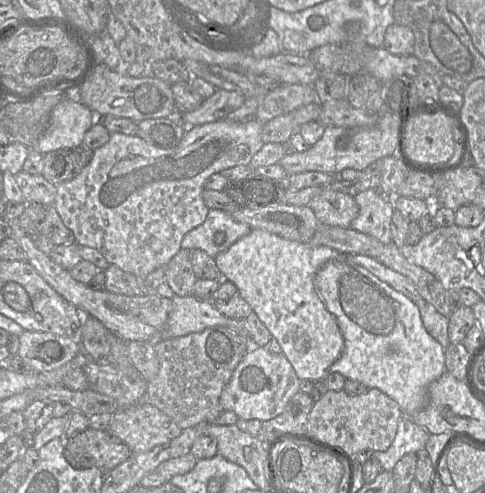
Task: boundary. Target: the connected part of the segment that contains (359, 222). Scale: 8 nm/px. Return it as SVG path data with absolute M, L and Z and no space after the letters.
M378 189L360 192L354 196L354 200L359 207L359 214L352 221L350 228L370 235L383 243L392 242L393 200L382 195Z

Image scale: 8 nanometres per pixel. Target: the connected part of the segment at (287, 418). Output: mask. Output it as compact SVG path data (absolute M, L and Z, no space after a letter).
M298 391L288 401L278 416L261 422L257 437L267 445L281 434L307 433L308 415L315 401L302 391Z

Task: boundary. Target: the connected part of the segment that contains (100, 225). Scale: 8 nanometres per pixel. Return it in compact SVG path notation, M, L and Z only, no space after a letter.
M220 119L214 122L205 123L198 126L185 126L185 134L180 143L170 149L160 148L147 143L138 135L126 135L123 133L112 133L106 144L94 150L94 155L89 164L75 178L57 185L54 207L56 208L62 222L69 228L75 236L79 246L91 247L99 251L111 265L116 265L125 272L132 273L139 278L144 278L156 268L165 266L170 259L181 249L183 237L192 229L201 225L208 214L209 208L203 200L204 183L208 177L214 173L238 166L249 165L251 158L264 145L262 140L263 124L254 119L245 123L232 122L227 119Z

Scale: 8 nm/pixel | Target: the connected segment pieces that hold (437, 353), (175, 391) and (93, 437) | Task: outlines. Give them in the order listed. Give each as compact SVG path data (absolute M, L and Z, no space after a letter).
M251 229L247 235L237 240L226 251L218 253L214 259L222 278L236 285L239 295L277 340L283 355L300 380L325 380L331 373L340 373L346 379L357 381L368 389L376 388L384 392L397 402L402 415L409 418L428 405L428 386L446 372L445 348L427 332L422 323L419 308L411 299L379 280L366 268L350 261L347 254L327 246L289 240L264 229Z
M214 326L201 332L161 339L154 347L159 371L148 382L146 401L170 417L182 430L216 423L224 411L219 402L221 392L250 350L249 342L225 327Z
M89 427L65 440L65 458L75 469L98 468L107 474L132 454L130 448L110 431Z

